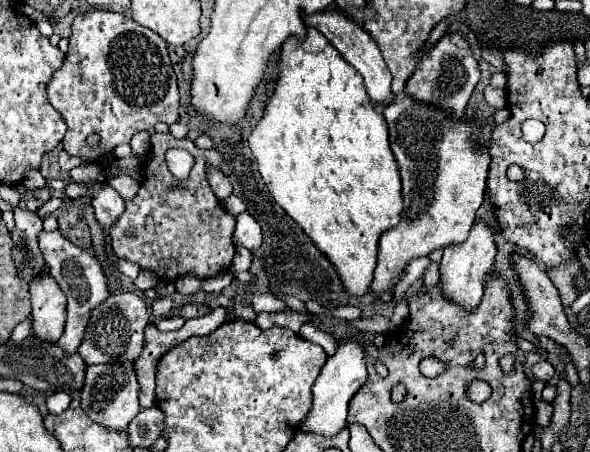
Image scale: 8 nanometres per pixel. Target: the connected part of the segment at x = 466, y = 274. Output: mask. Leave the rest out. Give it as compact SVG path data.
M477 220L469 232L469 238L461 244L453 244L445 248L443 260L441 260L441 284L443 284L443 294L451 300L457 300L463 308L475 308L481 302L483 294L483 282L485 276L491 274L493 270L493 260L497 254L495 246L495 236L487 222Z

